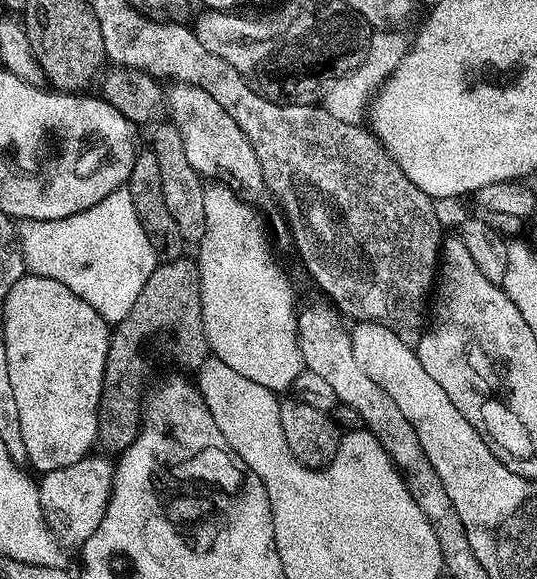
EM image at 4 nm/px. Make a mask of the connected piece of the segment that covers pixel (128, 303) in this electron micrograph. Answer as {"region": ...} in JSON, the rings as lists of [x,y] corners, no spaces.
{"region":[[[128,187],[117,188],[103,202],[95,202],[79,216],[69,220],[27,220],[20,225],[19,239],[21,252],[25,255],[25,267],[34,276],[55,278],[55,282],[63,282],[71,294],[79,294],[83,302],[87,302],[104,318],[109,325],[116,326],[131,314],[131,306],[135,306],[135,298],[143,290],[147,278],[159,263],[157,251],[151,246],[147,234],[141,225],[139,214],[131,202]]]}

